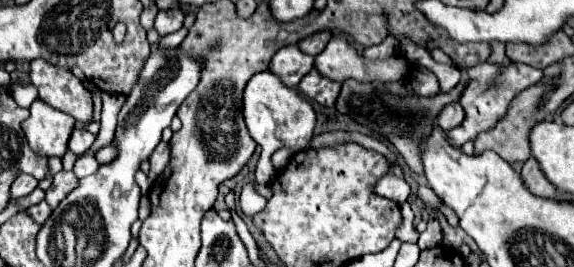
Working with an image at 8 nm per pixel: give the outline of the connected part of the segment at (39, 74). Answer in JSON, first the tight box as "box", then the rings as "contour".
{"box":[29,59,93,123],"contour":[[[35,59],[29,63],[29,83],[39,89],[39,99],[47,105],[81,123],[93,121],[91,93],[71,71],[53,67],[43,59]]]}

